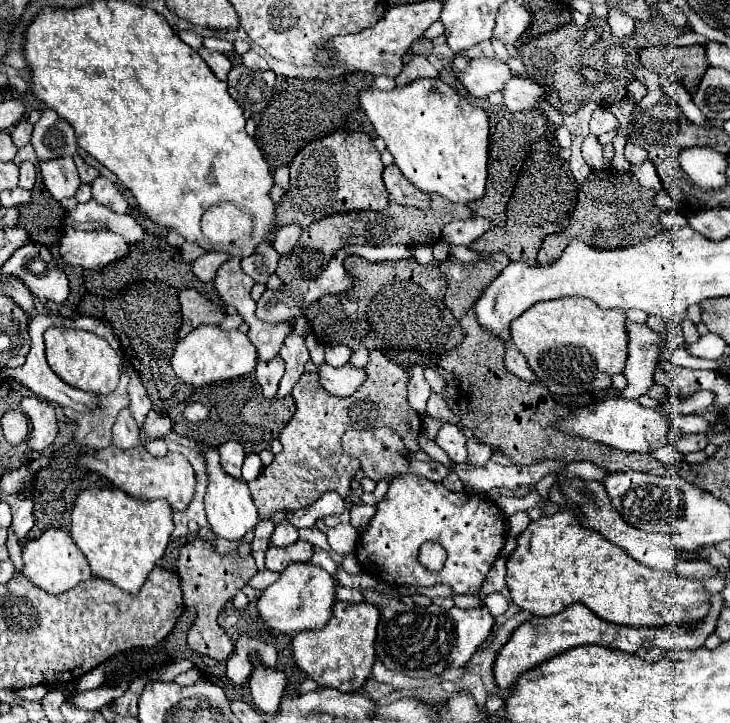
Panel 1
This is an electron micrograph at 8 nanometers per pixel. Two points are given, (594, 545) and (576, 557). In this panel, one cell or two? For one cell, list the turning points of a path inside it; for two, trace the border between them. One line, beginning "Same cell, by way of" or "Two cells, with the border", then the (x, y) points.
Same cell, by way of (584, 549)

